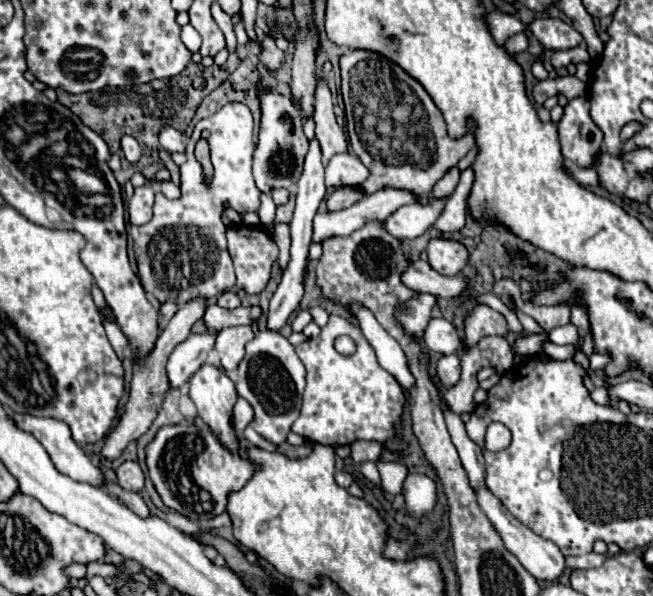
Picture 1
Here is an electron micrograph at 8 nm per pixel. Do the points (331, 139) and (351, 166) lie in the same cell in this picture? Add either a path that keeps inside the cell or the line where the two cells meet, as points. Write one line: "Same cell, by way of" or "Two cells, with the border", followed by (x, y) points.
Two cells, with the border (324, 166), (327, 166), (329, 164), (329, 161), (333, 158), (333, 155), (349, 151)

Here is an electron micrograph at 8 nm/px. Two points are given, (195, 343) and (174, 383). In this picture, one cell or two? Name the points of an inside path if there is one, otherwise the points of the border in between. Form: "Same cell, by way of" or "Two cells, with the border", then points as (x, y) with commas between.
Same cell, by way of (176, 369)

